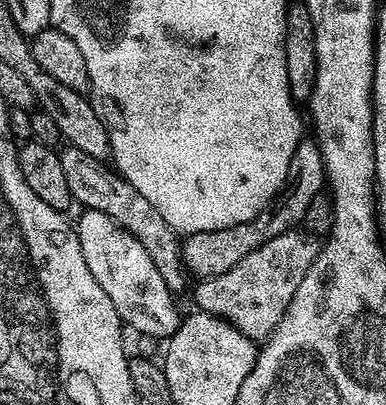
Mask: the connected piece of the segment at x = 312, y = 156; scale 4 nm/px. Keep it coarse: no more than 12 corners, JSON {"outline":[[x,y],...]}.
{"outline":[[316,142],[291,157],[291,185],[251,221],[184,236],[198,280],[235,269],[271,237],[301,227],[327,187]]}

